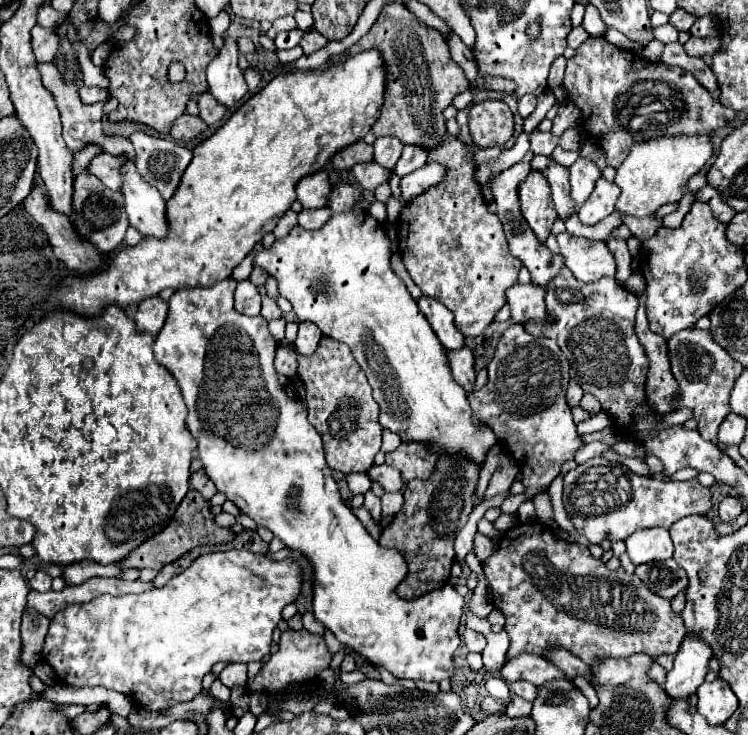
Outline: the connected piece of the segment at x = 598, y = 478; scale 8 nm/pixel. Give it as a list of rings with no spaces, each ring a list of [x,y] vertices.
[[[595,457],[565,475],[563,503],[577,531],[581,531],[589,543],[601,543],[605,539],[627,539],[639,529],[669,529],[687,515],[705,515],[711,509],[711,491],[699,485],[697,479],[671,483],[655,477],[641,477],[631,473],[625,465]]]

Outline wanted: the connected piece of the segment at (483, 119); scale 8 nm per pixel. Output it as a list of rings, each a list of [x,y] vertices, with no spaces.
[[[503,101],[475,103],[469,113],[469,131],[477,147],[503,145],[513,135],[513,113]]]

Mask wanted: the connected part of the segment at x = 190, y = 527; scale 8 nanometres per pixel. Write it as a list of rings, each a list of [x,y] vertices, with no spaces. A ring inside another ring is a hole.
[[[191,489],[185,499],[181,501],[181,505],[177,507],[173,519],[169,521],[169,525],[159,531],[157,535],[145,539],[145,543],[141,543],[139,547],[135,547],[123,561],[119,561],[119,567],[125,571],[125,569],[131,569],[131,567],[137,567],[137,569],[155,569],[159,571],[161,567],[177,561],[179,557],[183,557],[187,551],[191,551],[193,547],[197,545],[209,545],[209,543],[227,543],[229,539],[233,539],[233,531],[231,529],[223,529],[215,523],[213,519],[213,513],[211,513],[211,505],[207,499],[203,499],[195,489]]]

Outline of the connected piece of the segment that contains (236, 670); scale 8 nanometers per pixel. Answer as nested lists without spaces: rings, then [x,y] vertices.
[[[231,663],[219,673],[219,679],[229,689],[245,687],[247,685],[247,665],[245,663]]]

